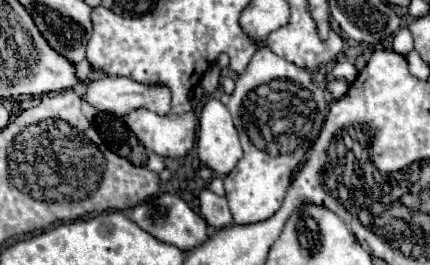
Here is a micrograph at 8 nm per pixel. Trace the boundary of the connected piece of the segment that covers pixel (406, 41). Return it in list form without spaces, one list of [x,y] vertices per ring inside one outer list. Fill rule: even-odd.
[[[402,28],[402,30],[394,36],[392,46],[394,46],[394,52],[398,52],[398,54],[402,54],[402,56],[408,56],[408,54],[410,54],[410,50],[414,48],[410,30],[408,30],[408,28]]]

